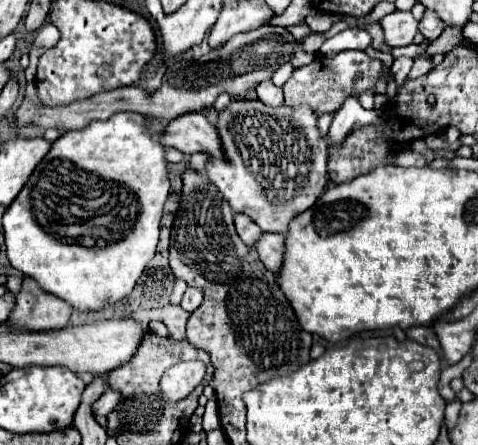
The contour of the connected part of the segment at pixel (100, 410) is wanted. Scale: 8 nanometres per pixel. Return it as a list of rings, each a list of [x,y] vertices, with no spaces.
[[[106,390],[106,392],[92,404],[92,412],[94,412],[94,416],[108,416],[108,414],[114,410],[114,406],[118,404],[118,400],[120,400],[118,392],[114,392],[114,390]]]

